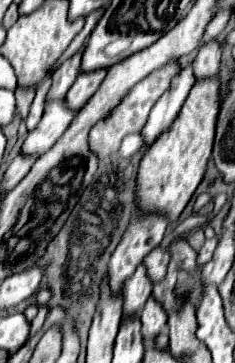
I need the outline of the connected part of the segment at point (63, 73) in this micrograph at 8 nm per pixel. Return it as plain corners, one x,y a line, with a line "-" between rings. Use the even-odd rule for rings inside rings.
78,49
70,59
66,59
52,75
52,87
48,93
48,101
50,99
60,99
68,93
68,89
72,87
72,83
76,81
78,73
80,73
80,59
82,59
82,49

